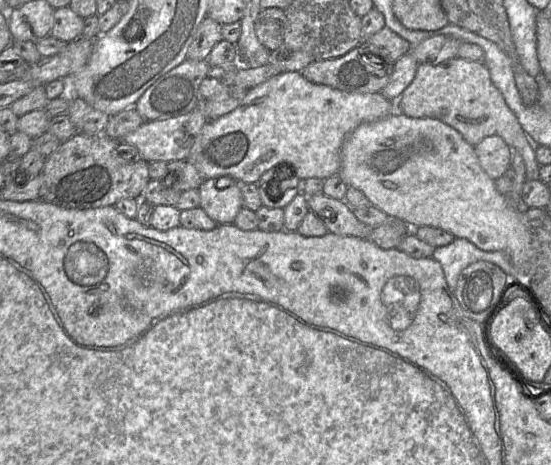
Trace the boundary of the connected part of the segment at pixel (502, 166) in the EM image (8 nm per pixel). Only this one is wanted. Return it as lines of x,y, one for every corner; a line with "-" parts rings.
487,136
474,146
482,169
494,180
511,167
510,146
499,136

